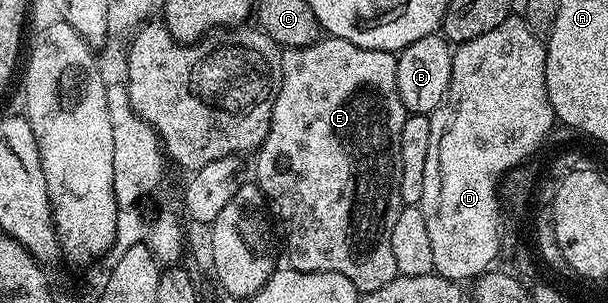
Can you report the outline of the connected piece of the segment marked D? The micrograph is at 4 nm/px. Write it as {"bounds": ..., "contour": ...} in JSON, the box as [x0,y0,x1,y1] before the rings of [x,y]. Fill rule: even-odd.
{"bounds":[419,16,555,283],"contour":[[[510,16],[499,28],[491,28],[491,32],[483,32],[483,36],[475,36],[475,40],[467,40],[454,49],[449,91],[429,115],[431,145],[427,147],[427,169],[423,172],[423,196],[419,203],[435,255],[433,269],[443,278],[464,283],[486,273],[498,261],[493,255],[496,245],[493,178],[526,150],[532,150],[542,135],[549,138],[555,126],[553,105],[547,96],[545,48],[546,43],[527,28],[524,17]]]}

